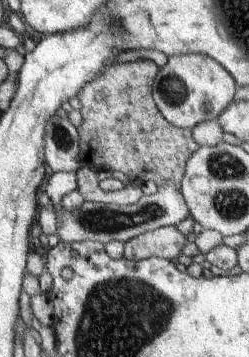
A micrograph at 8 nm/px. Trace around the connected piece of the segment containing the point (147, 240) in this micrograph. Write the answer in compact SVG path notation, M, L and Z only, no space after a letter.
M170 225L145 232L124 244L124 256L130 260L162 257L168 260L176 258L185 246L185 236Z

